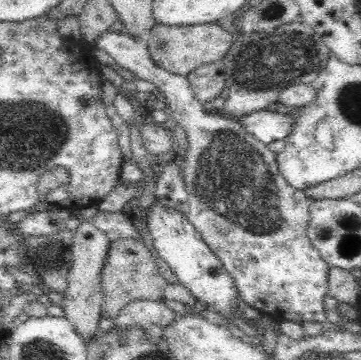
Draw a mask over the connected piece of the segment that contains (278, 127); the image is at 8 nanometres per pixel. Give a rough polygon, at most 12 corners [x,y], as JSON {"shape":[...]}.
{"shape":[[265,109],[239,120],[266,146],[285,140],[293,115]]}

